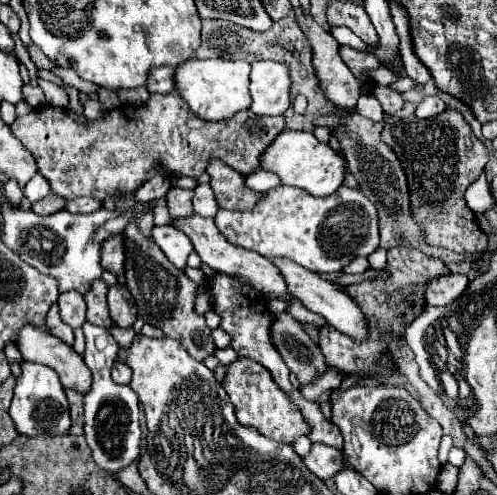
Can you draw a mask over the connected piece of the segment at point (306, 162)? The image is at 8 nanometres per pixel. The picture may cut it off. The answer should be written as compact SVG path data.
M285 129L275 141L259 155L259 167L275 173L283 185L299 187L315 197L327 197L339 189L345 177L345 159L341 153L335 153L329 145L323 145L315 139L313 133L307 131L291 131Z

